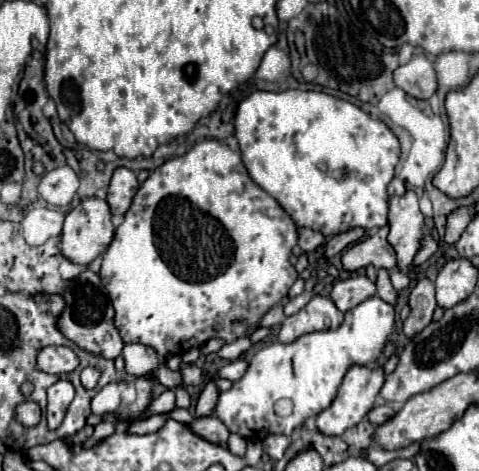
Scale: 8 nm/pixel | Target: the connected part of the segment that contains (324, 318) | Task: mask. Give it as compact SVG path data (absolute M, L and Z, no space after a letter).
M315 295L299 313L285 319L279 329L279 341L291 343L301 335L323 331L323 329L337 329L343 321L343 313L335 307L335 303L327 297Z

